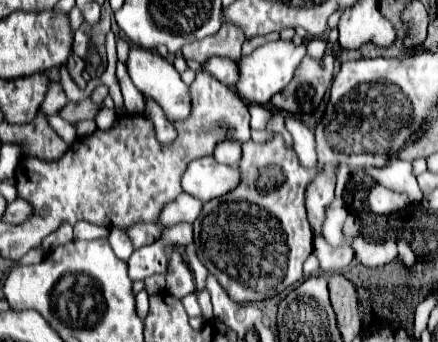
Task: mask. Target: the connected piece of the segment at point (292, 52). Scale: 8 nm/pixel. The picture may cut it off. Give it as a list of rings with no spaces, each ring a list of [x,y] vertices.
[[[286,40],[268,42],[256,48],[250,56],[242,56],[238,60],[238,66],[240,66],[240,80],[236,84],[238,94],[248,102],[268,106],[270,98],[278,94],[278,90],[284,90],[286,84],[290,84],[290,80],[294,78],[294,70],[298,68],[304,56],[306,56],[306,44],[294,46],[292,42],[286,42]]]

